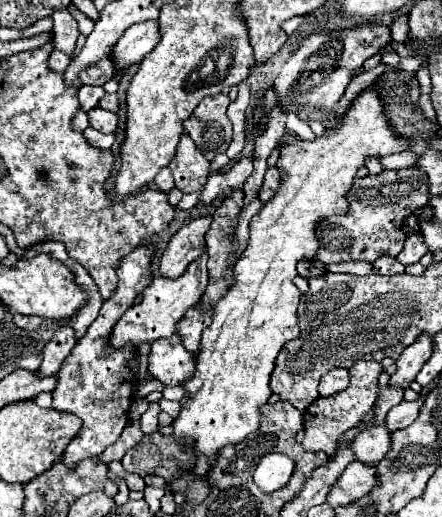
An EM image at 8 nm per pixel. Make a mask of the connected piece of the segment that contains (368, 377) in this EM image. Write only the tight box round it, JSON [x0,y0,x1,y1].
[303,360,381,456]

